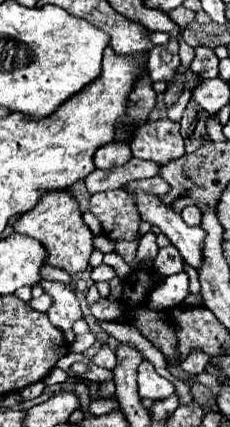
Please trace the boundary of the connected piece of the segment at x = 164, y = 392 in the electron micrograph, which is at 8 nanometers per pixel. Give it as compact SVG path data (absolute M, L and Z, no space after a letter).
M142 361L142 365L138 367L138 391L144 399L162 401L174 393L174 385L172 381L160 377L150 361Z

